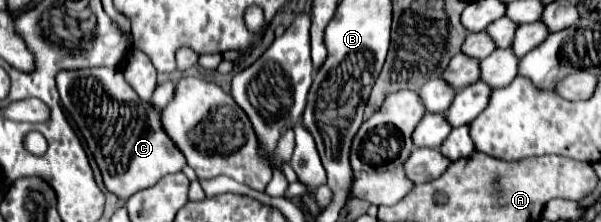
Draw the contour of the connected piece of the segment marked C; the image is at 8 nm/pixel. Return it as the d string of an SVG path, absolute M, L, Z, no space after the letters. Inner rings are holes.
M61 70L55 80L63 106L77 122L101 168L107 190L115 192L119 198L127 200L135 192L159 182L165 174L181 172L187 166L185 156L163 130L161 112L137 96L137 92L125 82L121 70Z

